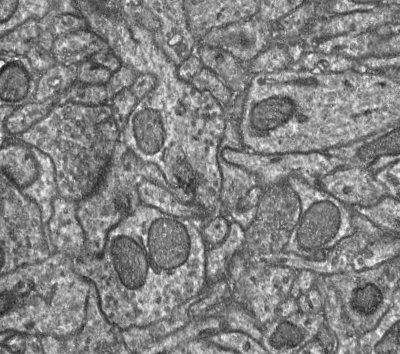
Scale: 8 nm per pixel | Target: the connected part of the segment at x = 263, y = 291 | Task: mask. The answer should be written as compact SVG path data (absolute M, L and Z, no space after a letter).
M277 265L247 267L244 276L245 307L261 327L277 317L277 307L290 296L297 272Z

